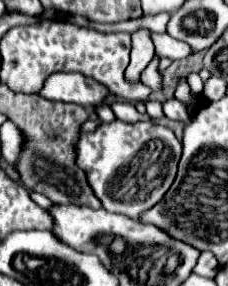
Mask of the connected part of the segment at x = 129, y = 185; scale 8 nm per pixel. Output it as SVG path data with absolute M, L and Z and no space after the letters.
M115 120L111 124L101 124L95 132L81 132L77 142L77 166L87 174L103 208L131 218L139 218L141 212L147 212L165 196L175 180L179 156L181 142L175 134L151 122L125 124Z

